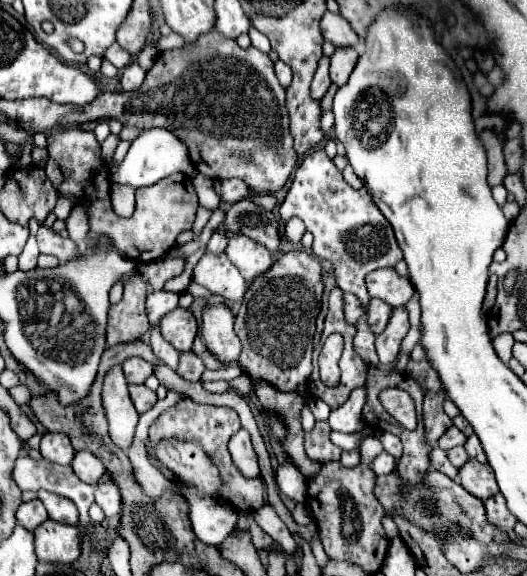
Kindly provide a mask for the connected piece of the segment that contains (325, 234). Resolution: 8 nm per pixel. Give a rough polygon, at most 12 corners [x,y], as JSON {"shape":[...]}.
{"shape":[[323,150],[297,168],[281,222],[299,216],[339,288],[403,260],[365,188]]}

